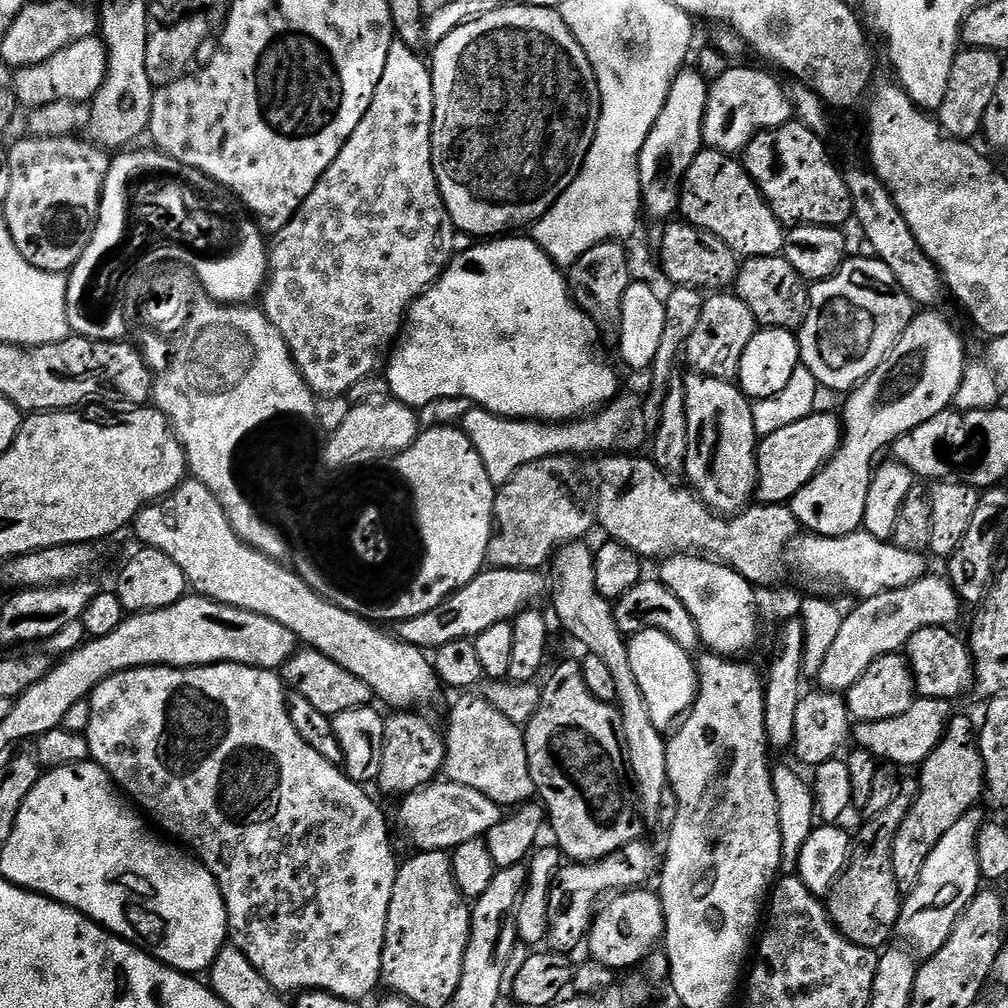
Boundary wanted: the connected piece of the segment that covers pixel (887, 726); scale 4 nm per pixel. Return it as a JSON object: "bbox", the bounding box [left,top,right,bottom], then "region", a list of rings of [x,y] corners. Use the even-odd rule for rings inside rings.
{"bbox":[850,698,954,766],"region":[[[917,698],[913,700],[910,710],[906,710],[906,714],[898,714],[898,718],[882,718],[878,722],[859,721],[853,727],[850,736],[855,747],[865,748],[877,761],[897,766],[919,766],[926,758],[930,758],[930,754],[943,738],[944,731],[948,729],[948,721],[954,715],[952,707],[947,700]]]}

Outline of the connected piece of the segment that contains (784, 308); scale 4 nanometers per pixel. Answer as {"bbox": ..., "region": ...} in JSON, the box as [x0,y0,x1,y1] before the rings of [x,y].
{"bbox":[734,254,810,330],"region":[[[782,254],[778,256],[750,256],[740,265],[736,276],[734,294],[750,308],[757,325],[765,328],[791,328],[798,330],[804,325],[808,313],[810,288],[804,277],[790,266]]]}

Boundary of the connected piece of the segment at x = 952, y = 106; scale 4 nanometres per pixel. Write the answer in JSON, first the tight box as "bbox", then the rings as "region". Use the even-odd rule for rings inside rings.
{"bbox":[938,48,1005,142],"region":[[[977,48],[957,51],[950,70],[950,82],[946,86],[946,98],[938,110],[938,123],[949,137],[968,142],[973,139],[971,136],[981,135],[984,115],[990,102],[994,102],[994,90],[998,90],[1005,67],[1000,60],[997,53]]]}

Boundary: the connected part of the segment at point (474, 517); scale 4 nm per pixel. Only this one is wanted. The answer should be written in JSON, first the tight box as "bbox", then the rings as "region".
{"bbox":[376,427,498,622],"region":[[[425,427],[420,437],[400,455],[400,472],[412,480],[416,488],[416,500],[420,500],[420,524],[424,524],[424,540],[428,540],[428,564],[424,564],[424,576],[416,580],[416,588],[388,612],[376,612],[376,622],[399,622],[418,618],[426,610],[434,610],[448,596],[452,596],[462,586],[466,586],[485,567],[488,558],[488,547],[492,537],[494,506],[498,488],[492,484],[490,475],[478,450],[471,444],[467,434],[459,427],[428,428]]]}

